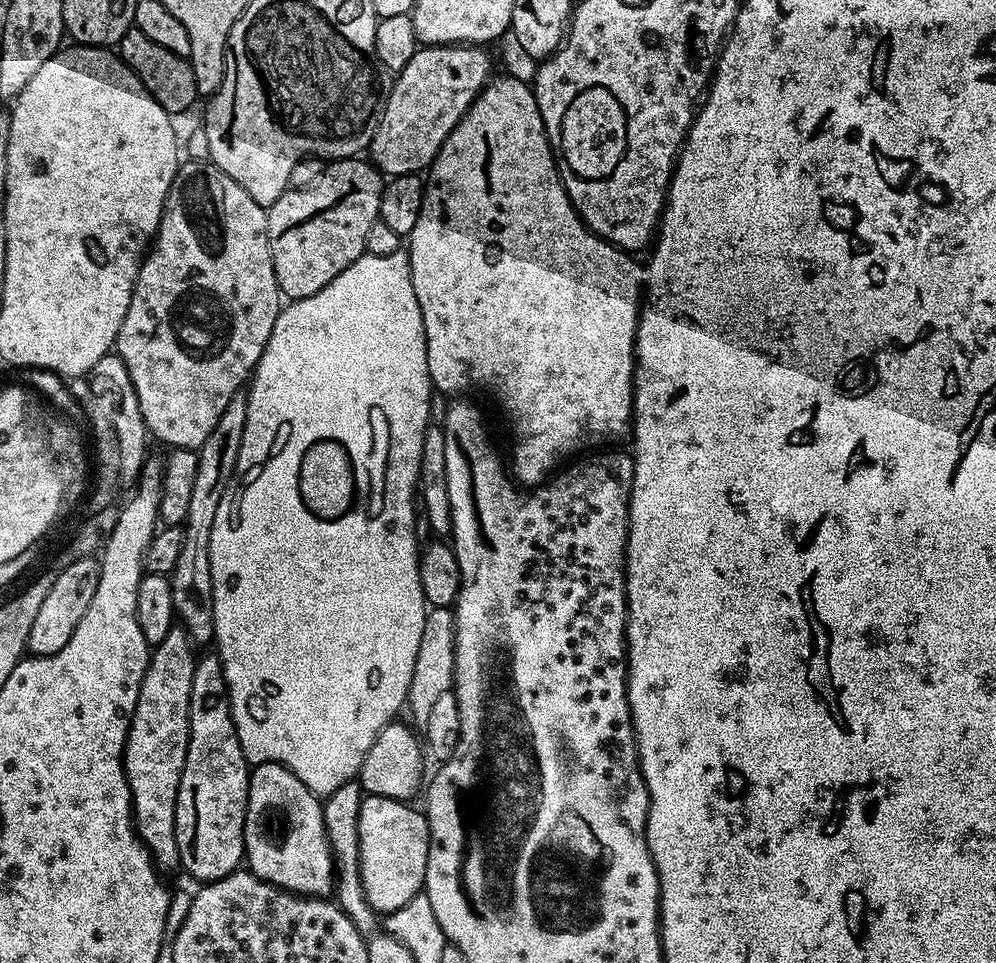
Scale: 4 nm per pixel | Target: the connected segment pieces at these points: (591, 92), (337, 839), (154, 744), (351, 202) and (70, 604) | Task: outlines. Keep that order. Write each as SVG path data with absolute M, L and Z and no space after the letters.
M586 86L566 104L566 120L562 134L562 156L566 164L580 176L586 176L586 184L614 182L614 174L620 168L620 156L626 154L626 116L622 112L622 100L616 98L608 86Z
M349 782L338 786L323 801L324 829L328 835L328 844L332 847L334 861L334 900L350 919L361 934L368 934L372 927L377 927L378 913L370 906L366 898L364 883L360 877L360 842L358 840L358 822L360 804L364 801L365 793L359 783Z
M174 626L160 644L151 649L148 669L142 678L140 697L128 727L128 741L124 747L124 772L132 788L132 814L140 833L140 841L148 846L148 853L161 869L180 868L180 855L176 841L176 799L188 749L188 719L190 718L190 686L194 682L197 653L192 653L194 641L187 628Z
M345 158L331 161L325 167L322 178L305 188L289 188L266 209L268 214L268 241L270 258L274 262L274 274L281 293L289 301L310 298L318 294L346 266L350 266L359 256L365 255L370 238L370 226L380 219L380 203L385 177L375 164L364 158Z
M91 556L84 557L73 565L55 573L53 586L46 595L42 606L35 617L34 624L30 628L27 651L34 656L49 656L58 654L66 642L70 642L70 634L82 622L90 602L94 602L94 594L98 590L100 581L100 560Z

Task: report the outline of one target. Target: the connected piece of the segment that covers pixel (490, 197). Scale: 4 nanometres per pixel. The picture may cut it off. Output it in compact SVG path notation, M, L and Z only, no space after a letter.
M507 74L498 76L489 79L485 84L483 92L468 107L468 113L460 119L458 126L454 126L454 130L446 138L446 142L440 147L440 152L427 169L422 214L414 230L406 238L406 258L410 262L410 278L414 282L414 294L422 310L422 322L426 334L426 358L433 389L437 393L468 394L471 388L485 388L486 391L496 395L501 410L512 419L512 428L520 435L512 448L511 475L517 485L531 490L545 483L565 462L571 461L572 452L580 452L583 448L596 450L599 449L596 448L599 444L612 446L615 445L612 444L615 440L633 435L632 398L636 370L636 323L640 321L646 272L641 261L640 264L636 261L639 259L635 255L625 252L623 248L614 247L600 236L595 236L584 225L584 219L580 217L576 207L572 205L572 199L564 189L556 165L556 155L552 152L546 126L542 122L542 114L538 110L533 85L518 82L518 78Z

